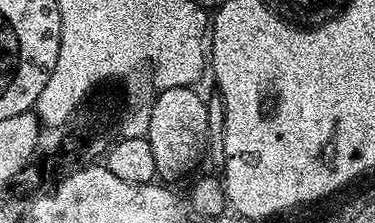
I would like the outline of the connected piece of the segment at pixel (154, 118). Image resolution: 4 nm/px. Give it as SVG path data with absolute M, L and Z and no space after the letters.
M166 88L159 90L148 109L148 142L153 148L157 176L166 181L186 174L198 161L208 137L210 115L196 89Z

